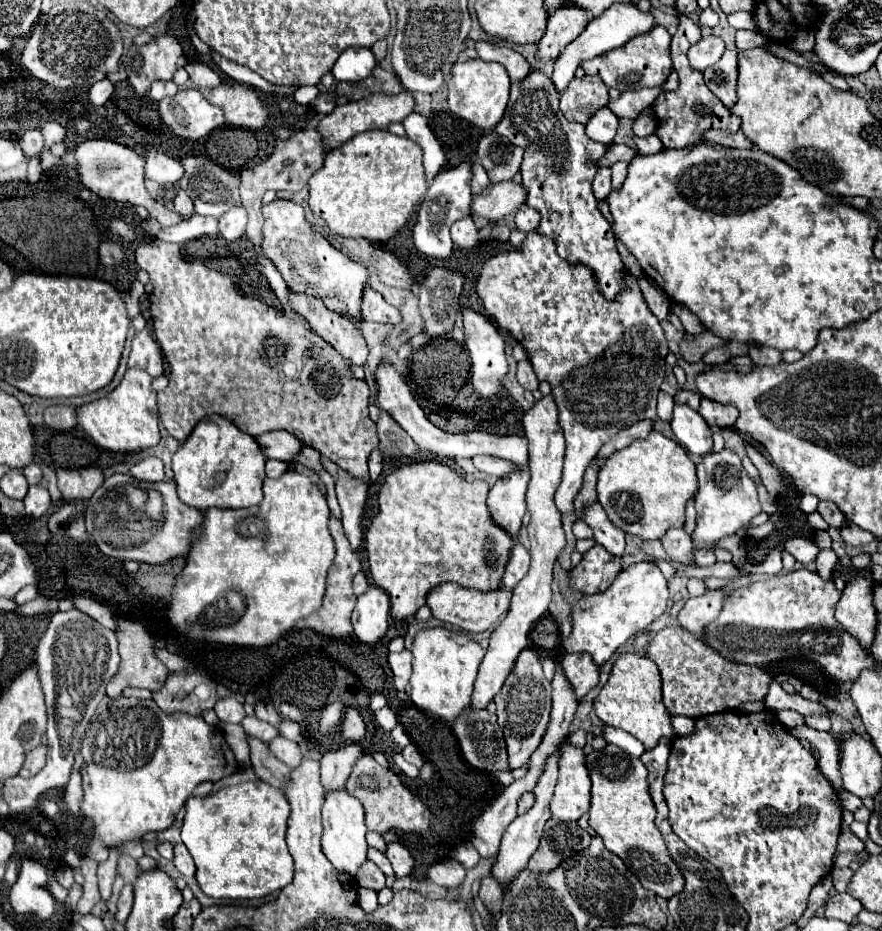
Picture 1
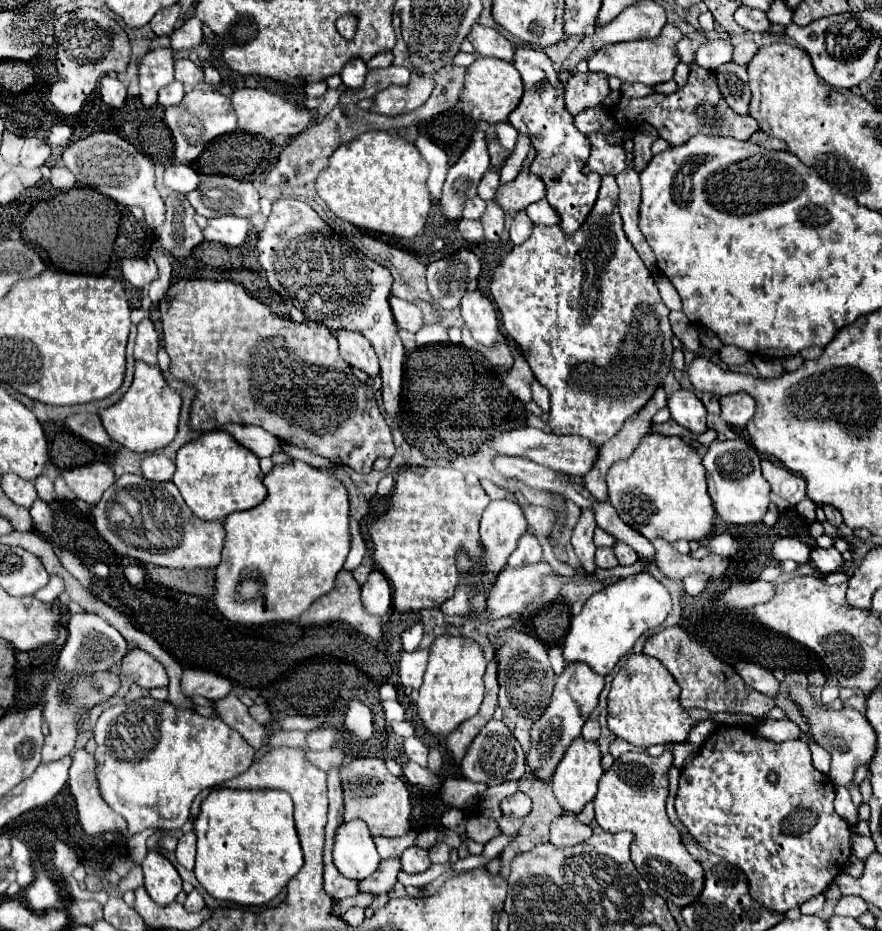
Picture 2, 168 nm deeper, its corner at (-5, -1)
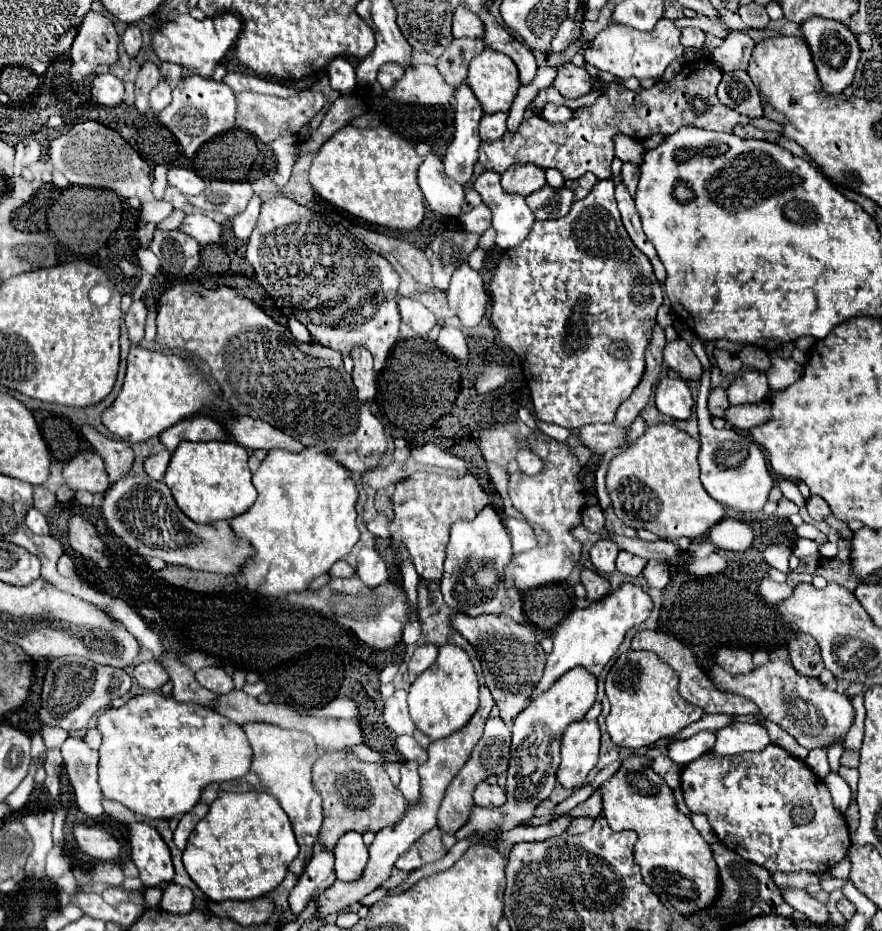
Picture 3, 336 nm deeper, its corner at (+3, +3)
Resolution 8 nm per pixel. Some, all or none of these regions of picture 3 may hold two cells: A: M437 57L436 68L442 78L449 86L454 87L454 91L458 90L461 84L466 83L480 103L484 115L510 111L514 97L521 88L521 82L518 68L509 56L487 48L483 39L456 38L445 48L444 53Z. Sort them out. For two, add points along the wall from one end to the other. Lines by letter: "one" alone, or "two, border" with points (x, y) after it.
A: two, border (486, 48), (484, 47), (469, 62), (465, 82)

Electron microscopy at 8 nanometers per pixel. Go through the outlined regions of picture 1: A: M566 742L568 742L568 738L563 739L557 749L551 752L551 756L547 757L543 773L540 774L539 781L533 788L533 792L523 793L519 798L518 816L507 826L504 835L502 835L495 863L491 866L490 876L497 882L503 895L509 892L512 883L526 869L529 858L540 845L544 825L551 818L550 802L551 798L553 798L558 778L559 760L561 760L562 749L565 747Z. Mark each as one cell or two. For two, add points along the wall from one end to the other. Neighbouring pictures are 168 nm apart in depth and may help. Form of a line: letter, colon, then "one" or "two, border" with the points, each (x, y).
A: two, border (533, 792), (534, 802), (530, 809), (518, 816)

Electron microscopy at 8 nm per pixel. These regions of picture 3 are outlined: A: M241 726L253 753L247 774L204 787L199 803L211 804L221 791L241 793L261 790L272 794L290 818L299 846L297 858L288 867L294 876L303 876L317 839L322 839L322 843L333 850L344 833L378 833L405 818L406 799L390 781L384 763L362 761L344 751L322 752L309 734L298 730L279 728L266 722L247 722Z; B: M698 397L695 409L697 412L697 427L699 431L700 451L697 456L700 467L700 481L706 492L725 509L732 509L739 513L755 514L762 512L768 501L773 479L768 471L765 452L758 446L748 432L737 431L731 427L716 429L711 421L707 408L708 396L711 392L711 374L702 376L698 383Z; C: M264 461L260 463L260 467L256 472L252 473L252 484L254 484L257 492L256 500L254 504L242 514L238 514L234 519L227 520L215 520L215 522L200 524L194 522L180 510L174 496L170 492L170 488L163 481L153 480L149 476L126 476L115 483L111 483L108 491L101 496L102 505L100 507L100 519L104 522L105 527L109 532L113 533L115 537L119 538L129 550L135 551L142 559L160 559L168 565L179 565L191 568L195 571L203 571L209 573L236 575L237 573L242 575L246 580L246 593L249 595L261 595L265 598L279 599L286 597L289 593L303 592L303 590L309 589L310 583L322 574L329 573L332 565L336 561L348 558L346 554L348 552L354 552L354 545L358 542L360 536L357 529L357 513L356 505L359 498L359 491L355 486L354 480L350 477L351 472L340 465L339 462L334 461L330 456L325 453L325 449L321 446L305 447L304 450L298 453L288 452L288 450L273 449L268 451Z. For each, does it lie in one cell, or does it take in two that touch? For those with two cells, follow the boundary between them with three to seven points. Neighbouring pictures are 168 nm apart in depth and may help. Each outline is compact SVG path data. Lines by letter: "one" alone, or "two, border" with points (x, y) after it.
A: two, border (322, 752), (311, 767), (311, 779), (322, 804), (323, 820), (318, 833), (319, 838)
B: one
C: two, border (229, 521), (233, 536), (237, 540), (243, 540), (252, 550), (241, 563), (238, 572)

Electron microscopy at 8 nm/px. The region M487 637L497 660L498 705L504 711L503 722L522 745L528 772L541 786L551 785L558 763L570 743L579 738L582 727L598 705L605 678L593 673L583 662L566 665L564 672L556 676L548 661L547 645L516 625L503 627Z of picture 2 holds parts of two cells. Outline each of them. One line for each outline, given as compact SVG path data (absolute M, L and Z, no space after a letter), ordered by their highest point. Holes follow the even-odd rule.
M516 625L503 627L498 633L487 637L497 660L498 705L504 711L503 722L516 737L517 743L522 745L524 752L528 753L530 727L548 707L557 677L548 661L548 647Z
M583 662L566 665L564 672L555 678L548 707L530 727L530 748L525 753L528 772L538 779L541 786L551 785L558 763L568 751L570 743L581 735L582 727L598 705L598 696L605 686L604 681L604 677L593 673L592 668Z

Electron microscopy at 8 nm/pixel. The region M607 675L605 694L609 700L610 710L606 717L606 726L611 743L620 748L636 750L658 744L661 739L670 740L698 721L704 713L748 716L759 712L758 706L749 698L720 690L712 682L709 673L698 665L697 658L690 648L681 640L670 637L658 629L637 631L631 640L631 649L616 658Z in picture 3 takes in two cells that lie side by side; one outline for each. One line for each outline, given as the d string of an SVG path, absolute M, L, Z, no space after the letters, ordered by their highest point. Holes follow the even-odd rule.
M639 630L631 640L631 649L637 651L649 651L656 654L661 662L664 662L673 668L679 679L678 694L681 698L692 705L696 705L704 713L708 714L728 714L734 716L756 715L759 712L758 706L749 698L740 696L740 694L720 690L709 673L706 673L698 665L697 658L690 648L687 648L681 640L670 637L669 634L655 630Z
M628 650L616 658L607 675L605 694L610 710L606 726L611 743L617 747L636 750L658 744L661 739L670 740L704 714L701 708L681 698L676 672L653 652Z

